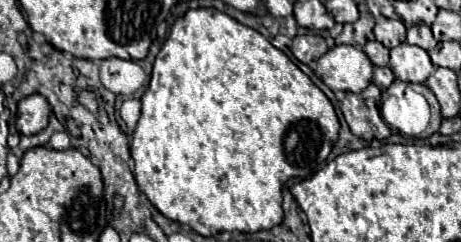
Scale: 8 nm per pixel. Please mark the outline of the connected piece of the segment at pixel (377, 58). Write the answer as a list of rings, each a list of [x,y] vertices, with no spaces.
[[[371,40],[363,46],[363,52],[369,56],[369,60],[375,64],[375,66],[387,66],[389,64],[389,50],[377,42],[377,40]]]

